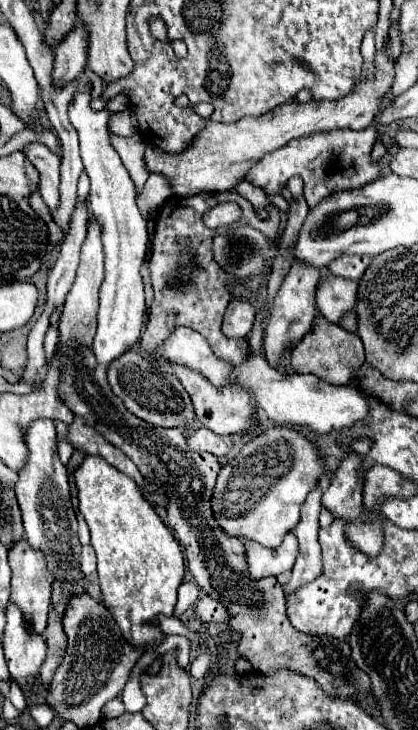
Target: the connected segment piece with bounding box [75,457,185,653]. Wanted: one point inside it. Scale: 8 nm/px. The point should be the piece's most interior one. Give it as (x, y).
(140, 565)

